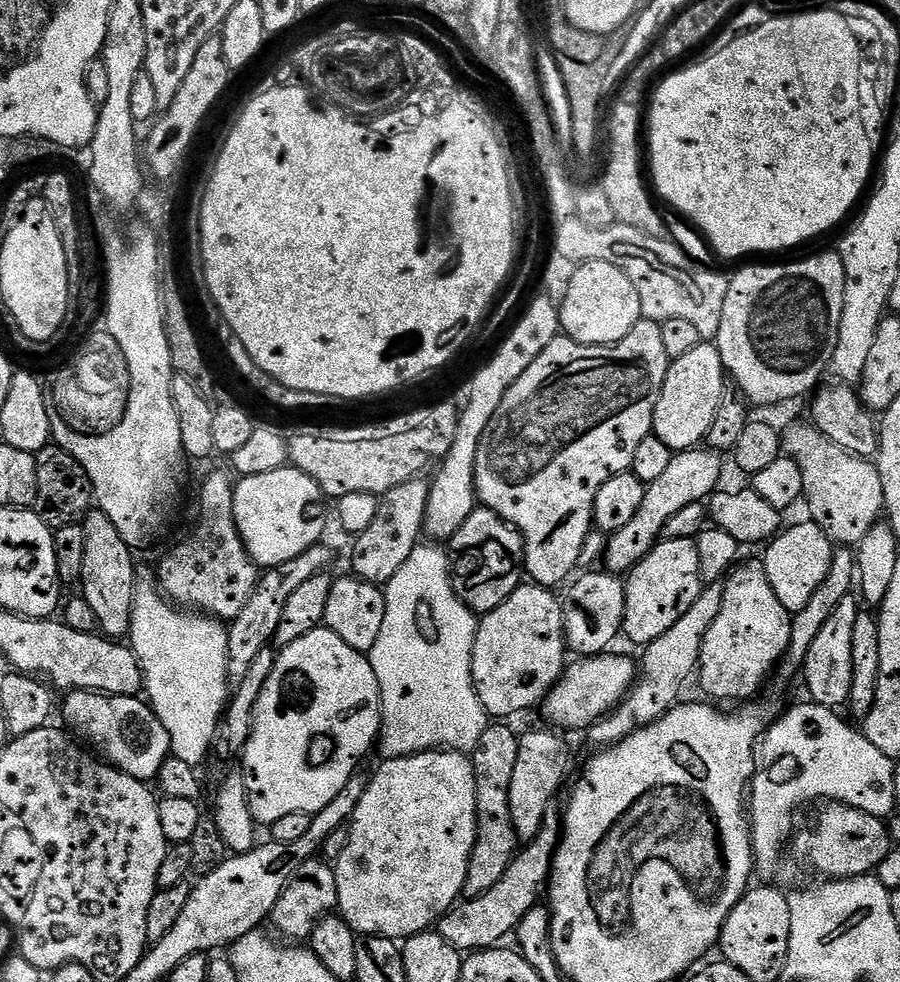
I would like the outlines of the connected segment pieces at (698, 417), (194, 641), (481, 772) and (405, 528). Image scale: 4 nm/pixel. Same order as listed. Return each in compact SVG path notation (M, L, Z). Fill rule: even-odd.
M701 342L690 350L690 354L682 354L682 358L671 361L666 382L654 406L652 435L662 438L674 454L703 445L707 441L710 425L714 423L714 414L718 414L718 406L724 401L724 380L726 373L722 354L715 343Z
M140 578L136 581L127 639L144 675L143 695L146 697L146 703L166 728L166 734L170 734L171 755L190 765L200 766L200 763L207 758L212 744L214 748L224 709L230 699L226 670L228 630L221 621L211 616L181 610L165 599L159 587L151 579L149 580Z
M489 723L482 738L478 738L478 746L470 753L476 795L476 841L464 882L463 895L468 898L486 894L486 890L506 874L506 866L510 866L518 851L516 831L510 818L510 778L514 778L520 736L504 724L507 723Z
M417 478L402 486L394 486L394 490L385 492L383 496L379 497L380 505L378 506L378 514L374 514L374 522L370 522L368 529L355 537L356 545L352 548L351 571L359 580L384 586L387 585L390 578L394 578L394 574L398 574L398 570L402 570L402 566L406 566L406 558L410 558L410 554L421 543L424 536L428 486L427 479Z

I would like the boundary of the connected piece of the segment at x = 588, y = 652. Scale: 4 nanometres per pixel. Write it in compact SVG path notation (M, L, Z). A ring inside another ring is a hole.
M607 570L588 572L585 576L579 576L571 581L572 589L562 596L564 639L567 647L577 652L577 657L599 656L607 653L611 649L608 647L616 639L619 641L622 636L626 610L624 580Z

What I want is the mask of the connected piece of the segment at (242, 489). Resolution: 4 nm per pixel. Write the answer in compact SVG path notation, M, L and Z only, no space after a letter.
M291 466L270 470L270 474L239 477L234 488L234 522L252 561L264 570L277 568L282 566L282 562L290 562L290 558L298 558L298 554L321 543L328 528L328 516L330 520L329 505L327 508L324 503L326 497L318 482L314 482L310 474L302 474L302 470Z

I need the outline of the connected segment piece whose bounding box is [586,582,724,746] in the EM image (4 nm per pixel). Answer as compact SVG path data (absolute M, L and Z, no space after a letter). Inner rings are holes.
M705 583L698 598L694 598L694 606L690 606L690 610L686 610L686 614L682 614L682 618L678 618L678 622L674 622L674 626L670 626L670 630L666 630L662 638L654 638L654 642L647 644L643 649L644 657L639 657L638 660L636 683L612 711L587 729L586 736L590 743L596 744L595 746L616 744L676 707L683 697L680 695L684 692L684 683L691 676L693 679L694 673L699 669L704 635L706 630L710 630L710 626L714 626L714 618L718 618L722 611L723 593L723 583Z

